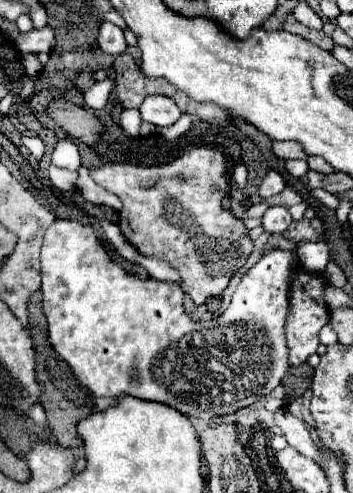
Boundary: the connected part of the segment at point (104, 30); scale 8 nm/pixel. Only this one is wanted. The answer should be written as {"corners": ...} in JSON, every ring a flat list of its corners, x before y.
{"corners":[[103,23,99,29,99,49,111,55,121,55,127,49,123,29,113,23]]}

